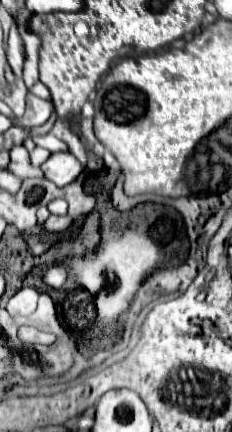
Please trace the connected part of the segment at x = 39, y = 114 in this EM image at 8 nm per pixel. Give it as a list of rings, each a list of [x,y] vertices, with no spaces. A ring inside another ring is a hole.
[[[28,94],[28,108],[26,108],[26,114],[20,118],[20,124],[26,124],[26,126],[44,124],[50,118],[50,112],[52,112],[52,104],[48,100]]]

